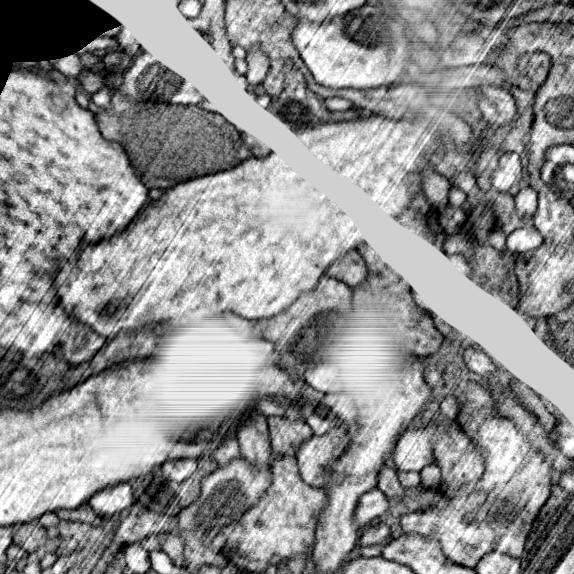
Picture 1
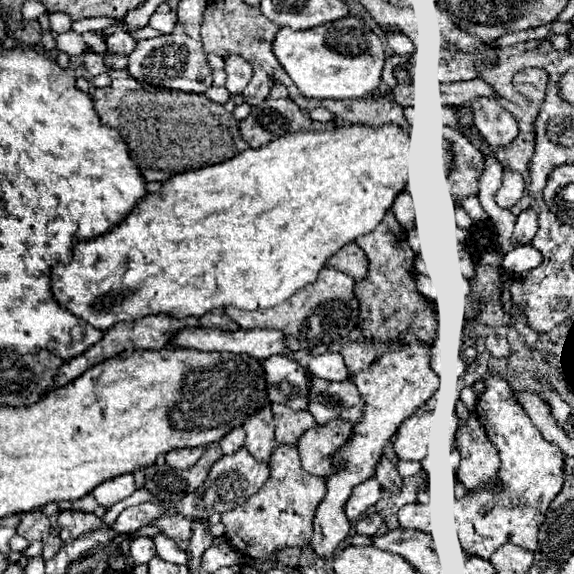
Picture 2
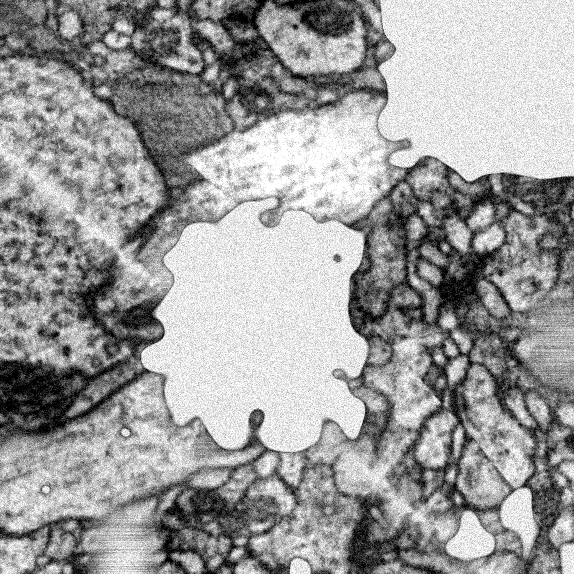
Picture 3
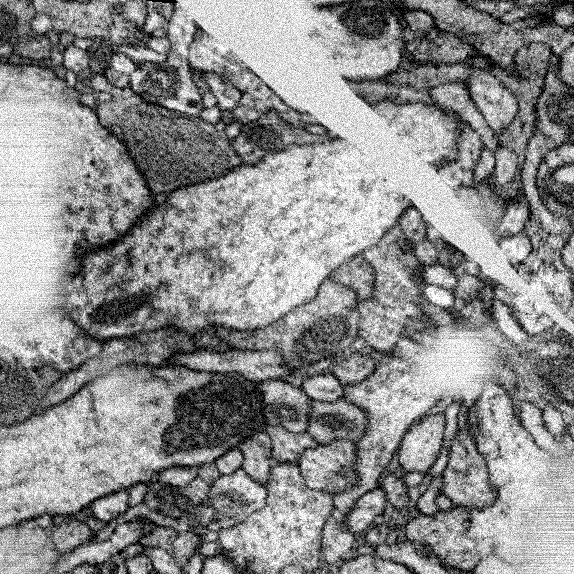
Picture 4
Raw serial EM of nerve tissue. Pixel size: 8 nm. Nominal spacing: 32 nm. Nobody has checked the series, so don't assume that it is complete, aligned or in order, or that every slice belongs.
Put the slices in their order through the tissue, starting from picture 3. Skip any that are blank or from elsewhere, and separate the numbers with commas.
3, 4, 2, 1

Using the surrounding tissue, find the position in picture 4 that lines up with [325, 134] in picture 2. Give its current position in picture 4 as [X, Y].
[323, 147]

